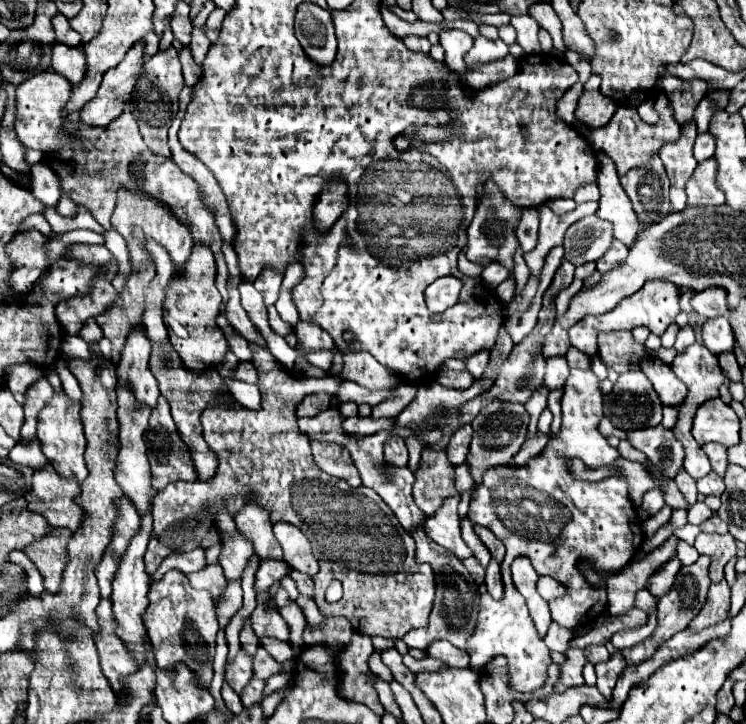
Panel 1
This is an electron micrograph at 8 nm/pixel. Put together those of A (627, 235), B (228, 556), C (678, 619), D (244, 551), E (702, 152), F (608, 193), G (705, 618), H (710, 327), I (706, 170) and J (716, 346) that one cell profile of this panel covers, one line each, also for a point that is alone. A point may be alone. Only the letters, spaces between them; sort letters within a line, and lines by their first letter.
A F
B D
C
E
G
H J
I

